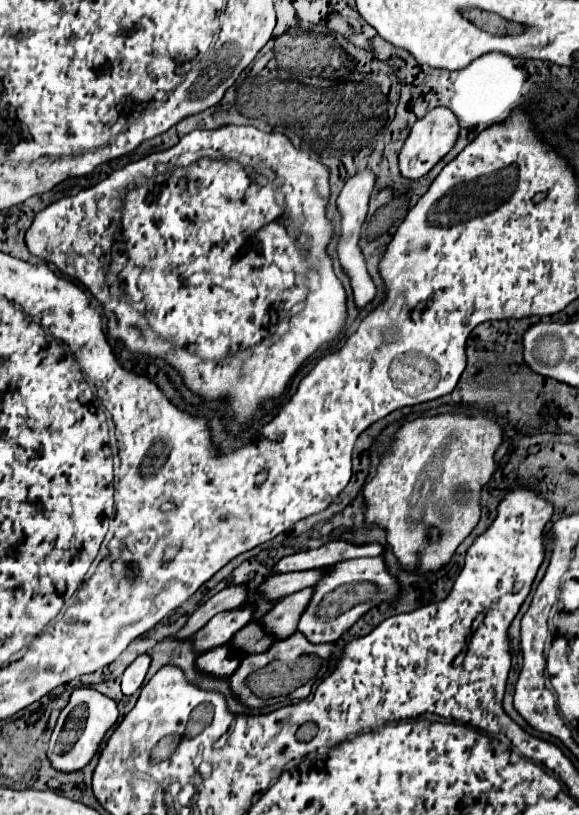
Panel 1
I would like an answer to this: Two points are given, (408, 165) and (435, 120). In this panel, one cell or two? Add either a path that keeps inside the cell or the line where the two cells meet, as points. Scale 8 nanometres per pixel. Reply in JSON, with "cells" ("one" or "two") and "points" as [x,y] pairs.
{"cells":"one","points":[[403,157],[432,141]]}

